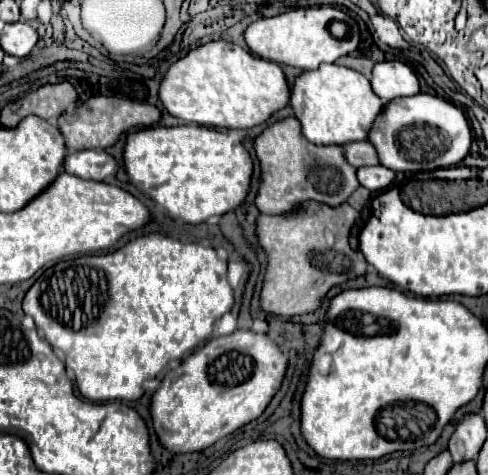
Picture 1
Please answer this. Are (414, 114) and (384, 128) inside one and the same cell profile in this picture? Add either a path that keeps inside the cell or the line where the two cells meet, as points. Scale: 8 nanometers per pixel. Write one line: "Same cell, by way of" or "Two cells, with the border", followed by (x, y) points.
Same cell, by way of (399, 120)

